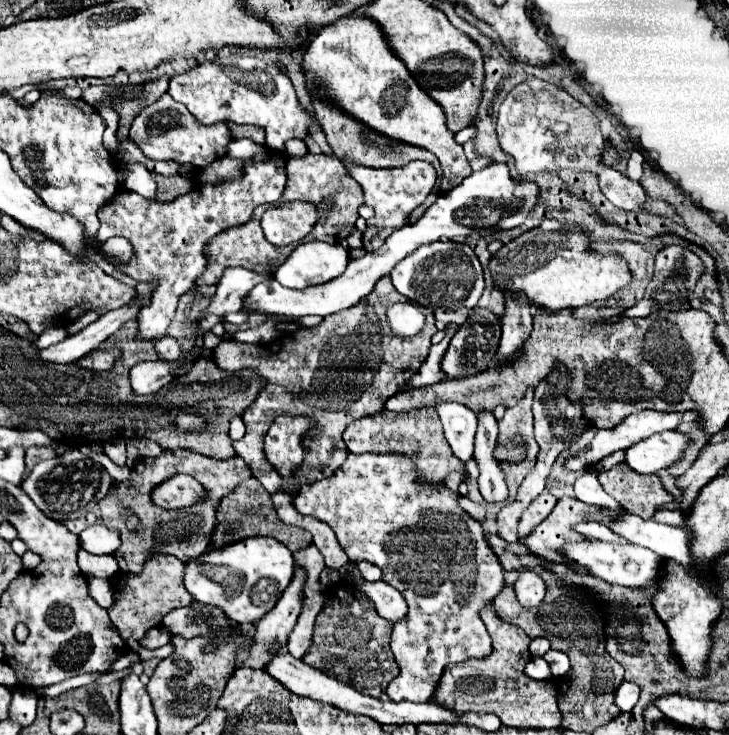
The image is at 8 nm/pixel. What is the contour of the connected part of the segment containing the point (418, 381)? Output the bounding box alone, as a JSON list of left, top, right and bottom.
[400,322,458,391]

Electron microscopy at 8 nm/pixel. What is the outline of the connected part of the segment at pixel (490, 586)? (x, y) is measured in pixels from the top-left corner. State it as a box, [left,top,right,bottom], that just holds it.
[294,454,504,702]

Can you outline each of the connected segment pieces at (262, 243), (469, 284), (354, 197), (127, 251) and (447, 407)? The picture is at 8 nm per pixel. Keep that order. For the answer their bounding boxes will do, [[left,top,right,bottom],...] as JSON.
[[196,206,296,286],[390,238,484,310],[284,154,364,244],[102,238,132,262],[436,402,476,460]]

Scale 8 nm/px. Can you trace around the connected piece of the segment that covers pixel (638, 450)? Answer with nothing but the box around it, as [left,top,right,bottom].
[624,430,690,474]

